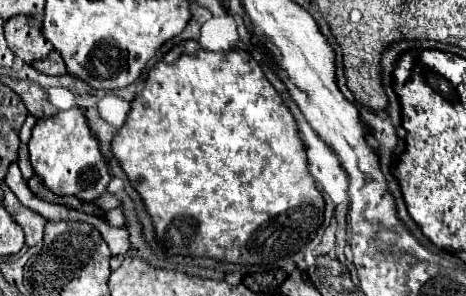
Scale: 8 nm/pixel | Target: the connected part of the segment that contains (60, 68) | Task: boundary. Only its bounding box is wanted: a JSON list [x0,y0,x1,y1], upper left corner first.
[32,52,66,76]

